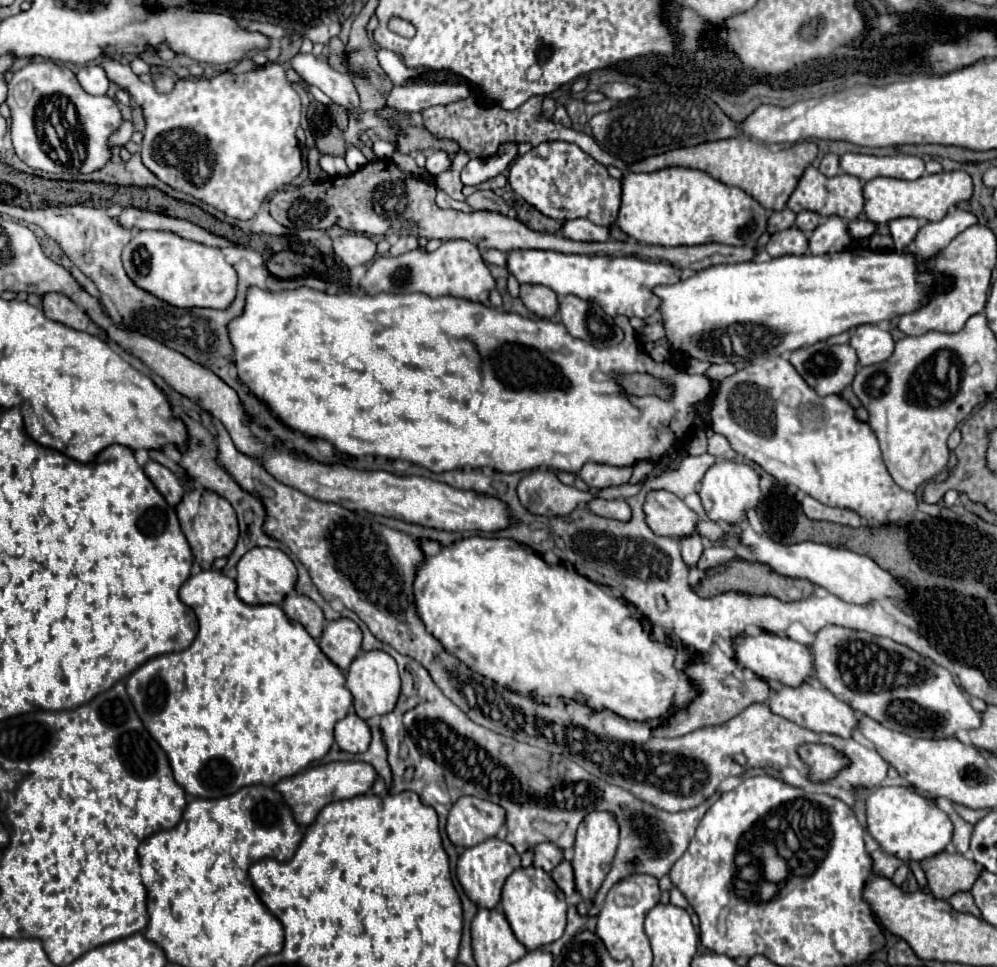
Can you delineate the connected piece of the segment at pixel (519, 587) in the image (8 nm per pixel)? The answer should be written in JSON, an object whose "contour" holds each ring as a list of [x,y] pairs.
{"contour":[[[472,536],[472,538],[460,538],[452,542],[450,546],[442,546],[436,556],[424,556],[422,564],[418,564],[416,574],[414,574],[414,604],[416,610],[426,626],[426,630],[440,640],[440,644],[458,660],[462,660],[470,670],[494,680],[498,686],[508,686],[510,690],[522,694],[522,696],[536,696],[536,698],[550,698],[550,696],[564,696],[572,698],[576,702],[584,702],[594,710],[612,710],[618,716],[626,720],[650,720],[650,718],[668,718],[674,710],[688,706],[688,702],[696,696],[696,688],[690,684],[688,676],[682,670],[674,668],[674,646],[666,646],[658,640],[650,638],[650,624],[644,620],[634,618],[628,612],[627,604],[614,596],[608,596],[604,588],[584,576],[580,576],[576,570],[564,568],[564,566],[550,566],[544,562],[542,556],[538,556],[534,550],[526,548],[524,544],[516,540],[506,540],[506,538],[482,538],[482,536]]]}

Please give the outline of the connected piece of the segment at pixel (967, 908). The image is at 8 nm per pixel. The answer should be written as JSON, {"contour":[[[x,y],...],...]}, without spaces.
{"contour":[[[956,892],[954,896],[950,896],[950,906],[958,912],[966,912],[966,914],[972,914],[976,918],[980,918],[980,910],[978,906],[974,904],[974,898],[970,892]]]}

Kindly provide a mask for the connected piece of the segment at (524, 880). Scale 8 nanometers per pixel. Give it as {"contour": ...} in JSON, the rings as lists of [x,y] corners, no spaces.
{"contour":[[[538,866],[516,868],[508,876],[502,890],[500,906],[512,926],[512,932],[528,950],[534,950],[558,940],[566,928],[568,906],[564,900],[564,892],[554,884],[552,876]]]}

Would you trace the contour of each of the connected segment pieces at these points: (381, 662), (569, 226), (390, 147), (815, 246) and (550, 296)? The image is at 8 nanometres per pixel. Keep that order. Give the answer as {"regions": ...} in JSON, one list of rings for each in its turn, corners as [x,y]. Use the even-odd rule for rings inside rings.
{"regions":[[[[368,650],[356,656],[348,668],[348,678],[346,678],[346,688],[354,696],[354,708],[356,714],[362,720],[368,720],[372,716],[384,716],[394,710],[398,694],[400,694],[400,676],[398,676],[398,666],[396,660],[384,652],[384,650]]],[[[586,218],[566,220],[558,232],[564,238],[582,240],[582,242],[604,242],[604,240],[608,240],[608,228],[596,226],[590,220],[586,220]]],[[[376,140],[372,144],[372,148],[374,148],[374,152],[376,152],[378,158],[390,158],[392,152],[394,152],[394,144],[388,142],[388,140]]],[[[828,216],[810,236],[810,252],[812,254],[828,254],[828,252],[842,252],[850,246],[852,238],[846,232],[846,220],[840,216]]],[[[520,284],[520,300],[540,318],[552,318],[558,312],[558,296],[540,284]]]]}

